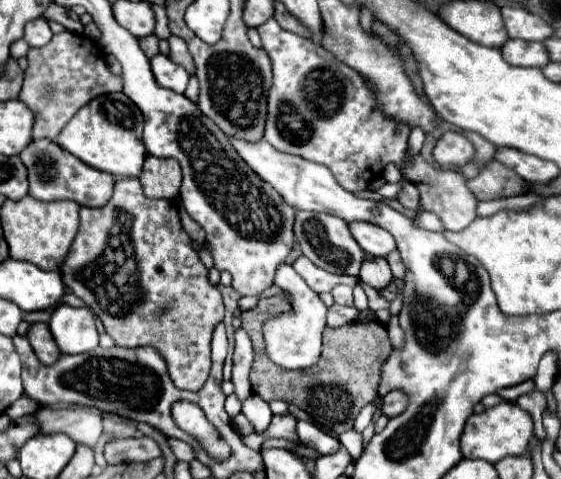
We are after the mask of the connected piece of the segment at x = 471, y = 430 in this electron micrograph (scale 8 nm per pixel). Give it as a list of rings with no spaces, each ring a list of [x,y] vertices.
[[[502,401],[494,407],[488,407],[480,415],[472,415],[466,421],[460,447],[462,447],[462,453],[466,459],[484,459],[484,461],[496,463],[504,455],[528,453],[530,445],[522,445],[522,443],[530,443],[532,439],[534,439],[534,423],[532,423],[532,417],[528,415],[528,411],[524,411],[522,407],[518,407],[512,401]]]

